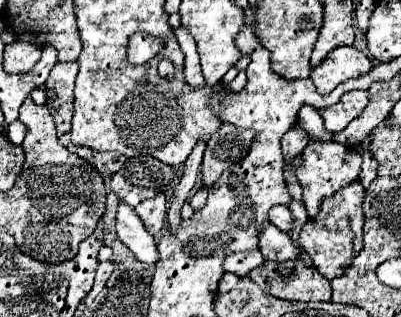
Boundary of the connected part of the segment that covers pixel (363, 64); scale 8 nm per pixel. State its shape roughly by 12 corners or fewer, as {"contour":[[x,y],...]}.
{"contour":[[337,47],[311,69],[317,93],[365,75],[371,61],[355,47]]}

